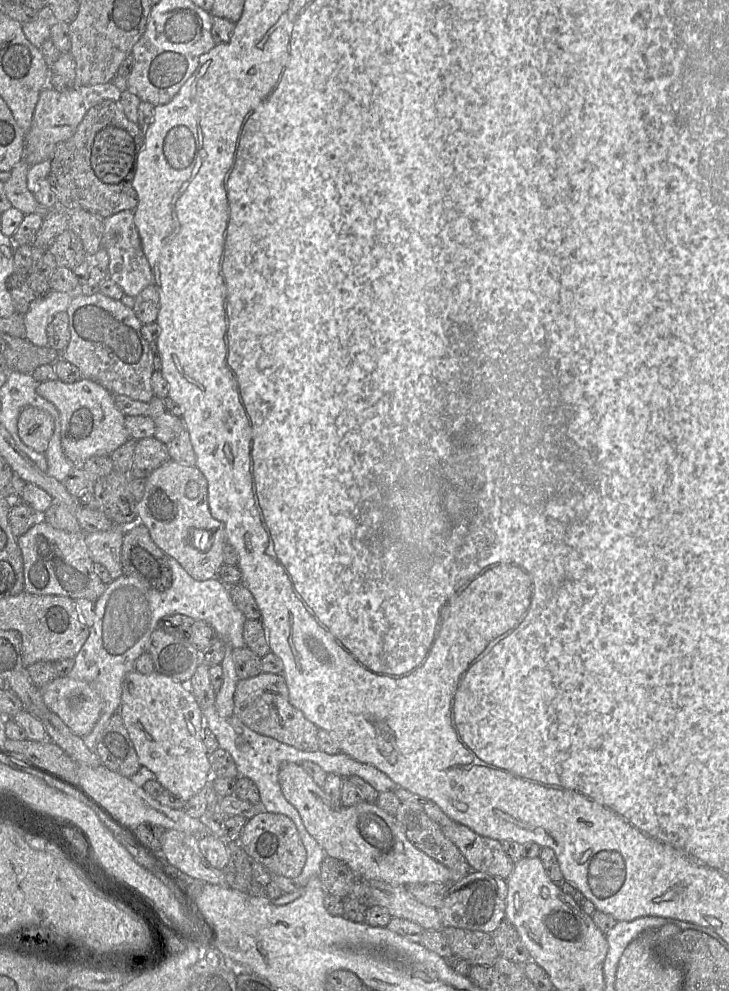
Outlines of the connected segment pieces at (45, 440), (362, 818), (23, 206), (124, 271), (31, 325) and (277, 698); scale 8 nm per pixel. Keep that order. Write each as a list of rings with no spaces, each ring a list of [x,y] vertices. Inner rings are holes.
[[[26,406],[18,419],[18,434],[25,445],[44,453],[54,431],[52,416],[45,410]]]
[[[296,763],[283,765],[278,777],[283,795],[299,812],[309,834],[324,849],[327,856],[345,863],[359,879],[383,881],[393,886],[408,886],[414,883],[448,884],[451,882],[450,870],[416,848],[408,840],[396,818],[382,810],[377,804],[364,801],[350,807],[335,808],[324,790],[316,784],[301,765]]]
[[[21,160],[10,171],[10,178],[4,183],[5,194],[12,207],[24,215],[37,213],[44,215],[48,210],[41,206],[34,197],[34,193],[27,187],[29,165]]]
[[[124,210],[103,219],[101,247],[109,255],[109,278],[122,288],[124,294],[135,298],[144,288],[154,284],[153,272],[144,254],[141,239],[134,222],[134,211]]]
[[[51,291],[44,298],[36,298],[23,315],[26,339],[37,346],[47,346],[47,325],[50,318],[58,312],[67,312],[71,299],[72,294],[58,291]]]
[[[262,672],[252,678],[239,679],[234,692],[233,715],[258,734],[274,738],[298,750],[319,750],[317,735],[320,728],[291,703],[288,685],[282,674]]]

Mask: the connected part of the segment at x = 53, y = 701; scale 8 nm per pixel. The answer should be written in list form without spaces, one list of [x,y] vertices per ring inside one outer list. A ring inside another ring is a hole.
[[[57,676],[40,693],[46,706],[80,737],[89,734],[100,717],[102,699],[88,683]]]

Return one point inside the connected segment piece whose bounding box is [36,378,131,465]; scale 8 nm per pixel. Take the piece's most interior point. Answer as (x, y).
(91, 425)

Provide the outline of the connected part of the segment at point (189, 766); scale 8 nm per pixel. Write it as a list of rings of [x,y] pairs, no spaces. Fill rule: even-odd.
[[[154,671],[141,674],[129,672],[122,682],[119,713],[134,745],[141,766],[155,774],[162,787],[187,802],[211,779],[211,766],[202,738],[203,713],[188,683],[181,683]]]

